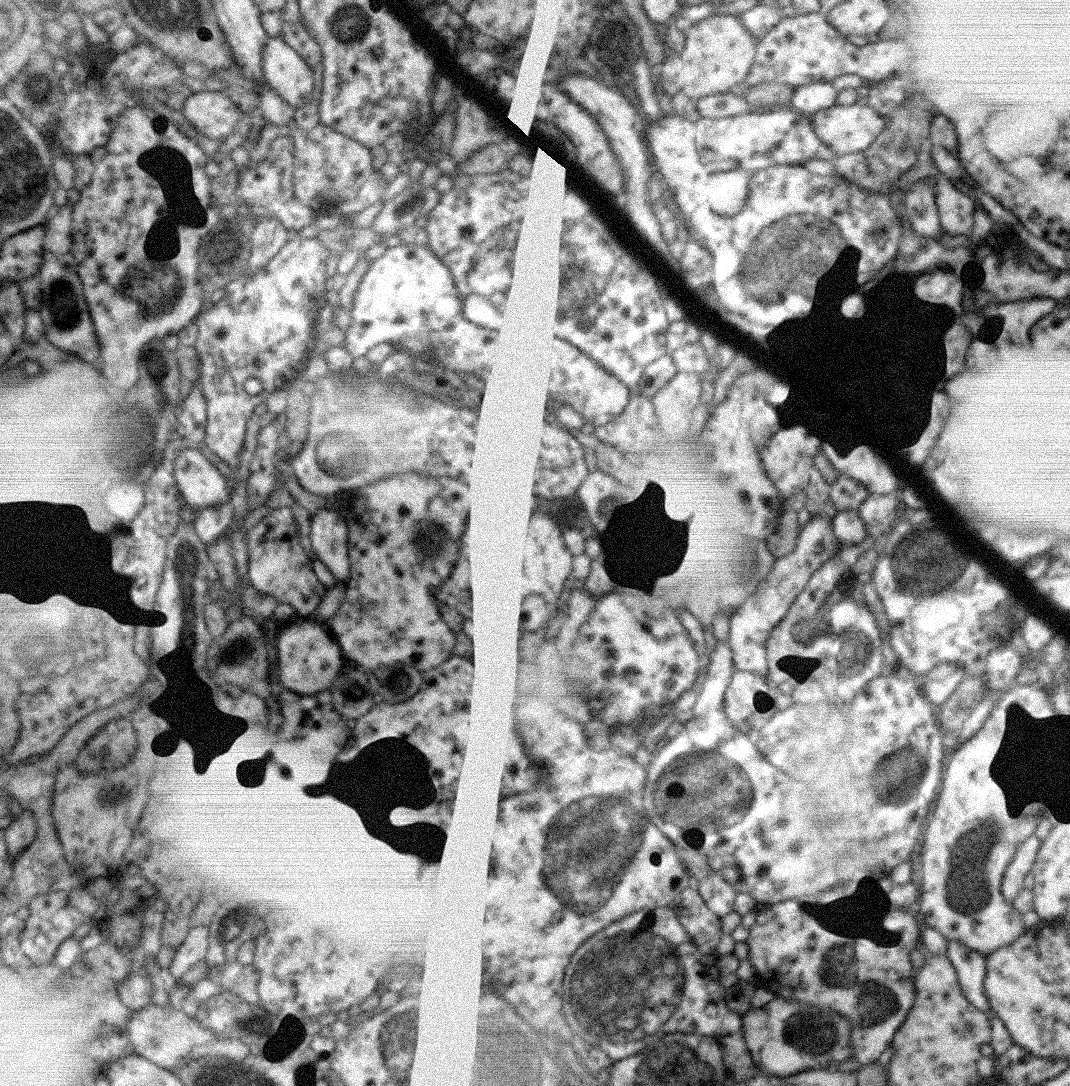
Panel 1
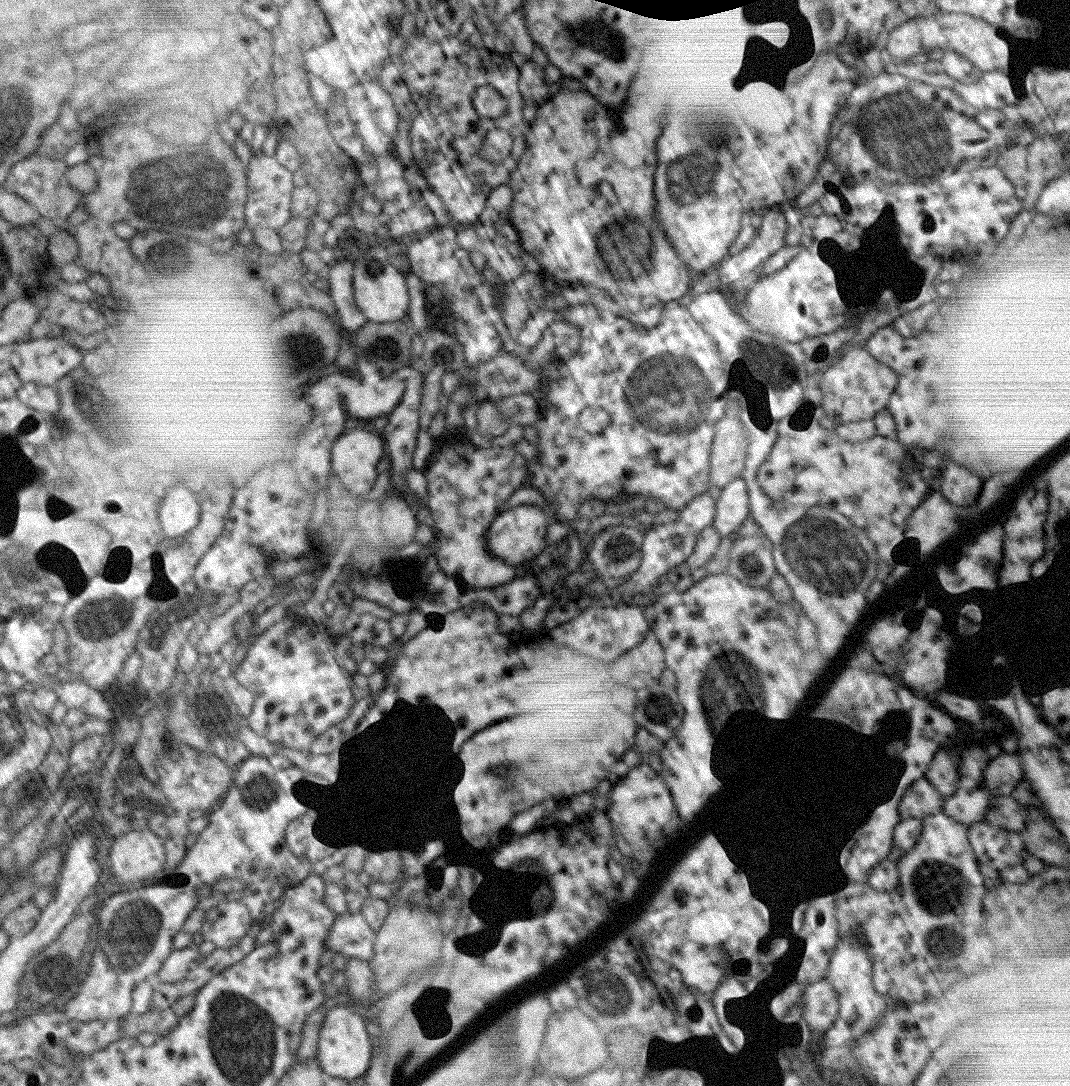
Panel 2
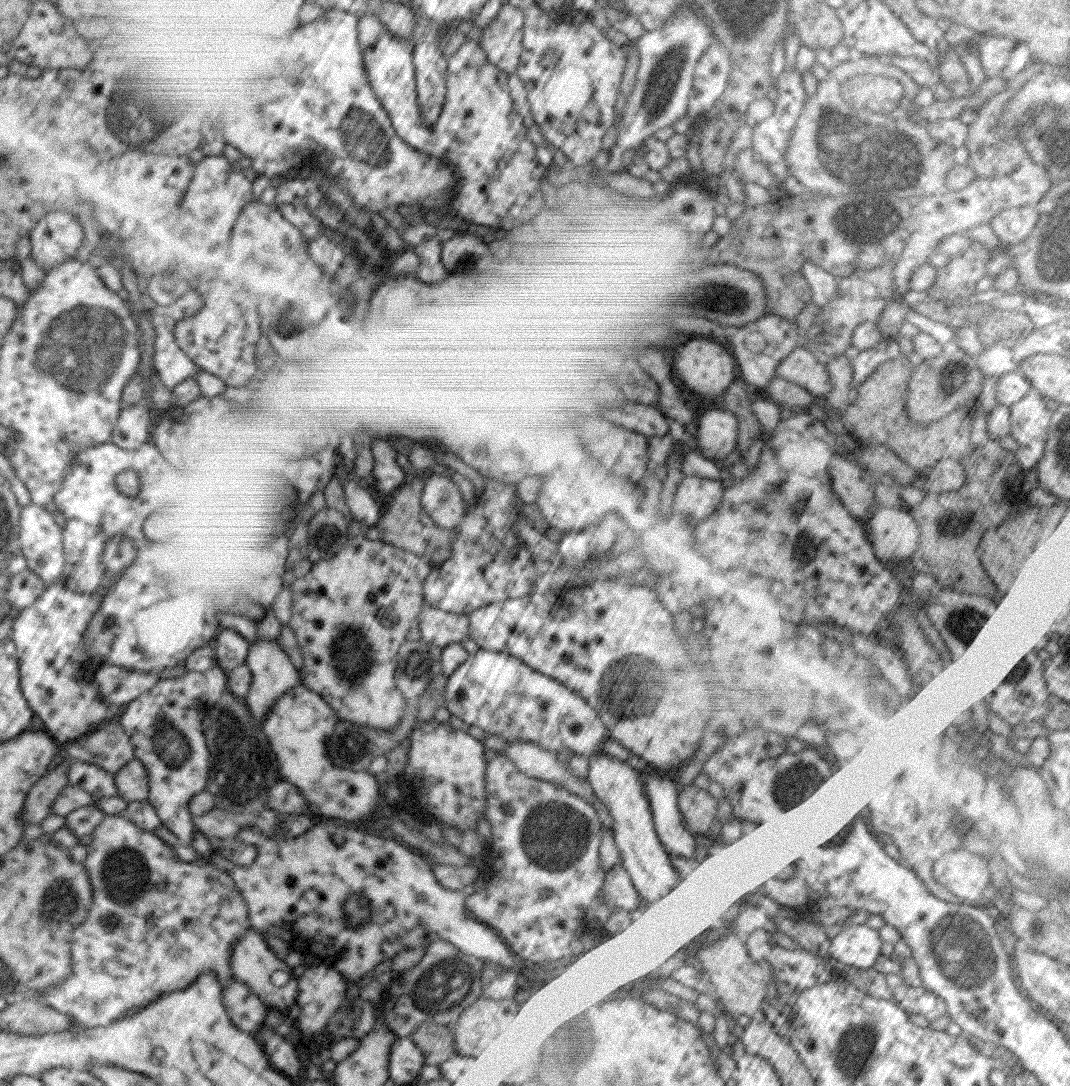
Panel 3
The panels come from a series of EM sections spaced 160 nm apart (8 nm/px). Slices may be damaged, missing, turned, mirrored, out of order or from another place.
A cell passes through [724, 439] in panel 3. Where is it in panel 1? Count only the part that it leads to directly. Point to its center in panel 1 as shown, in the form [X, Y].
[278, 566]

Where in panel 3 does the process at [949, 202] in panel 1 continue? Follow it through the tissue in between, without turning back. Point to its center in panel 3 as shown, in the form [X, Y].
[246, 1012]

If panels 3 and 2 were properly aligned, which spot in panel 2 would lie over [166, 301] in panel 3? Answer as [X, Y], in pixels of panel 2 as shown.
[914, 345]

